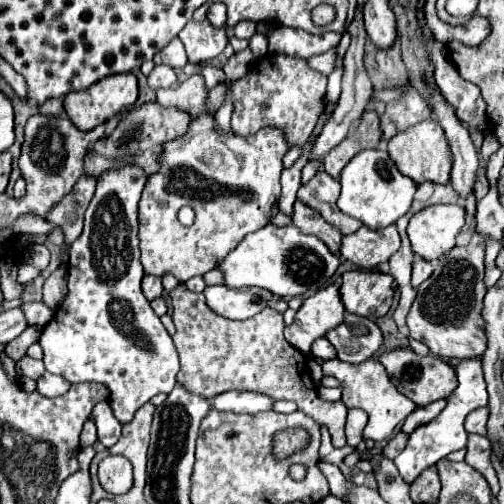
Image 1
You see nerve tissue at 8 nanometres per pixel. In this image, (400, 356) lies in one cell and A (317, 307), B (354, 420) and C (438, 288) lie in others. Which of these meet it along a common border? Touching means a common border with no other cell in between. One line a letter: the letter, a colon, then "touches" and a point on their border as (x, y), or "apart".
A: apart
B: apart
C: touches (439, 356)

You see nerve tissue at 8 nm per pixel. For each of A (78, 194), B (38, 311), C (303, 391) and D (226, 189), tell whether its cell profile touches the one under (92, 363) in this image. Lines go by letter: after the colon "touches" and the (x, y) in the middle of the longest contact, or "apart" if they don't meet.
A: touches (84, 213)
B: touches (49, 320)
C: touches (178, 358)
D: touches (137, 226)

